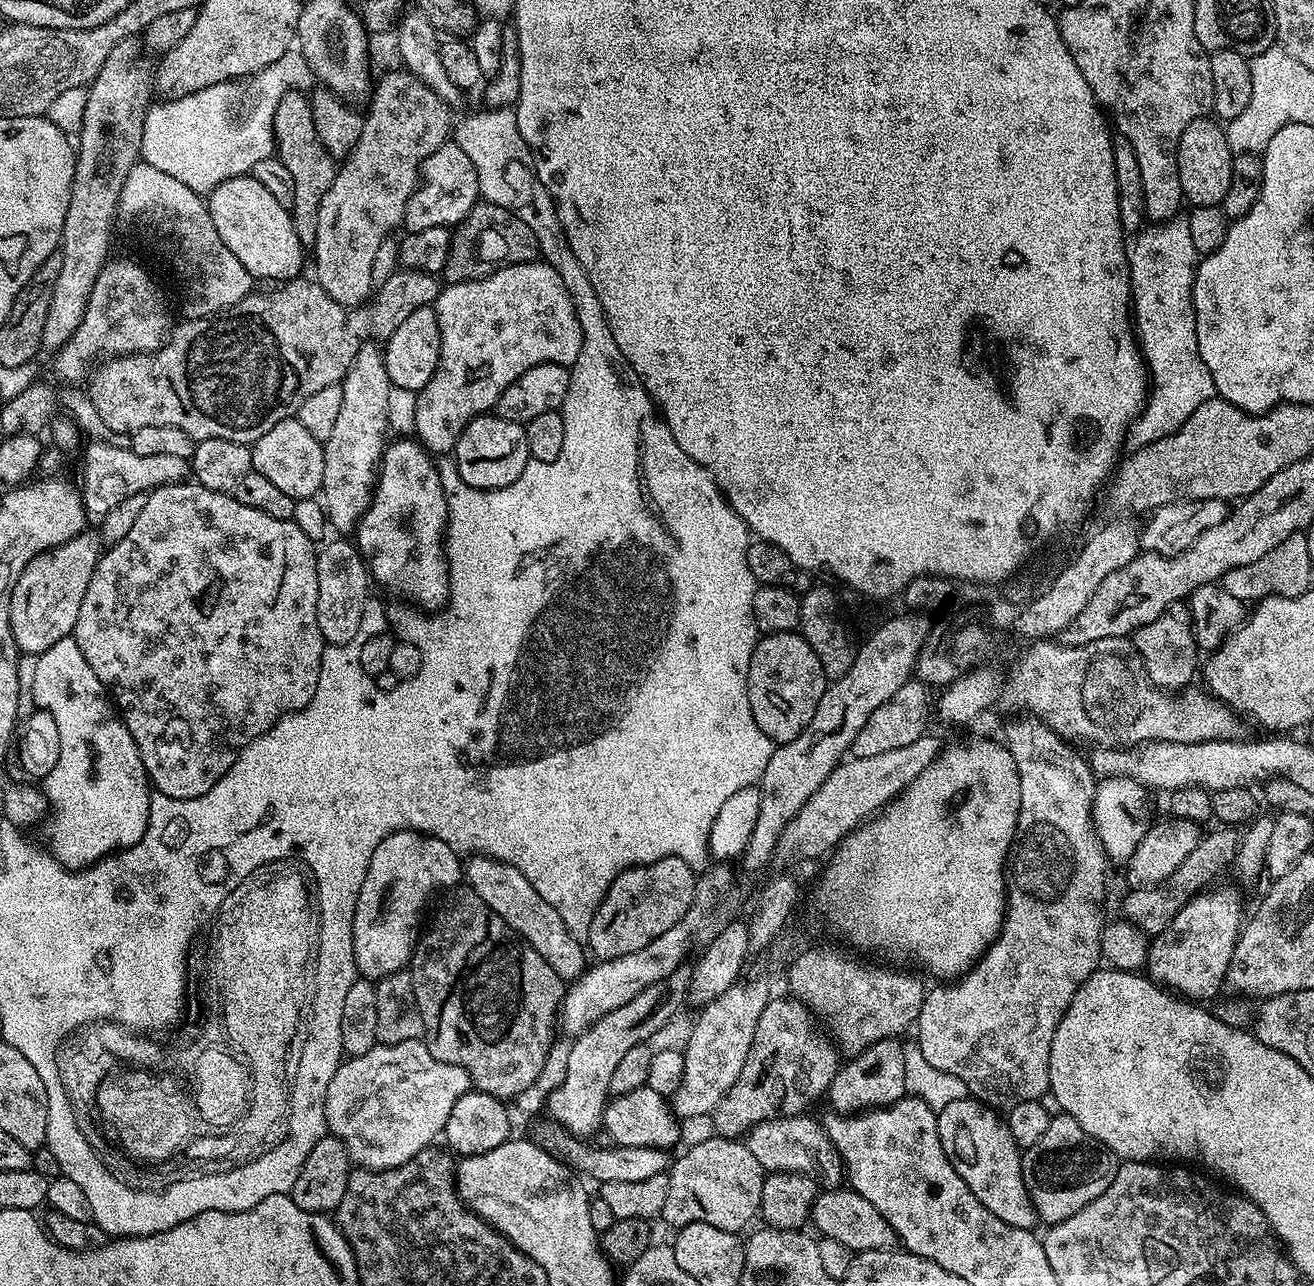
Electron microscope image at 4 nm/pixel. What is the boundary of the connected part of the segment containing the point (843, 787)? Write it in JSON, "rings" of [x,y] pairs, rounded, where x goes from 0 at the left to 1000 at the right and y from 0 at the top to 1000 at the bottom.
{"rings":[[[704,571],[699,574],[699,577],[693,577],[693,580],[683,580],[683,583],[674,583],[674,586],[643,590],[633,600],[632,605],[629,605],[629,608],[619,614],[616,624],[613,624],[613,627],[610,627],[610,630],[601,636],[598,645],[595,645],[594,649],[593,665],[618,669],[626,663],[632,663],[643,650],[646,650],[651,644],[654,644],[658,638],[666,635],[670,628],[678,625],[692,613],[716,584],[717,579],[709,571]]]}

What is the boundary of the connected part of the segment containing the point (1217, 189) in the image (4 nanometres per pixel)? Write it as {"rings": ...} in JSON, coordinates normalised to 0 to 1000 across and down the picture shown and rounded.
{"rings":[[[925,93],[909,93],[903,98],[903,101],[900,101],[895,125],[901,155],[905,159],[911,162],[931,159],[936,145],[938,121],[938,114],[935,113],[934,102]]]}

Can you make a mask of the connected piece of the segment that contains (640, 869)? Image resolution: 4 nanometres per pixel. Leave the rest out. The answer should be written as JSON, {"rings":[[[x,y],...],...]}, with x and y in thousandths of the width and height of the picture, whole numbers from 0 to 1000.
{"rings":[[[504,667],[497,672],[486,672],[471,678],[463,690],[446,726],[446,734],[454,747],[467,747],[495,736],[513,717],[525,708],[530,694],[530,679],[519,667]]]}

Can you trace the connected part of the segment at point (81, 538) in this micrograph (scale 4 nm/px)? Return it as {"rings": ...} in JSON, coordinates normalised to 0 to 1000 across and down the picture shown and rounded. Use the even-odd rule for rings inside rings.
{"rings":[[[67,411],[56,420],[29,431],[20,441],[14,442],[9,453],[8,490],[16,508],[34,507],[41,502],[41,499],[47,499],[47,496],[57,492],[65,459],[78,430],[79,420],[77,414]]]}

